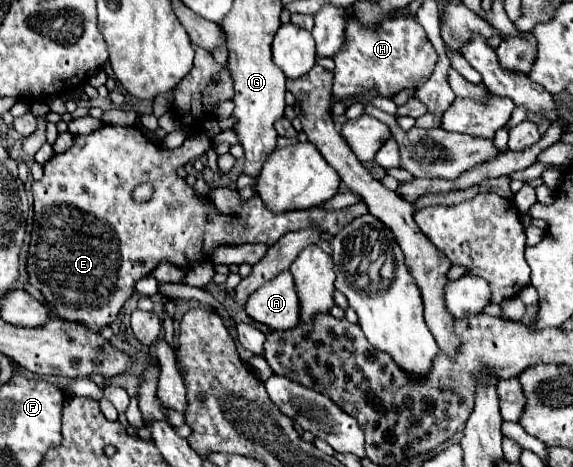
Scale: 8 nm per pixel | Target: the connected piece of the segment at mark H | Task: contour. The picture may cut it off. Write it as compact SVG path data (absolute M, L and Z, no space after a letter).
M349 16L345 34L347 34L345 46L339 50L339 54L333 56L335 98L365 94L373 88L379 90L381 96L391 98L403 88L423 84L437 62L437 52L417 20L387 18L377 28L361 28L361 24L353 16Z

